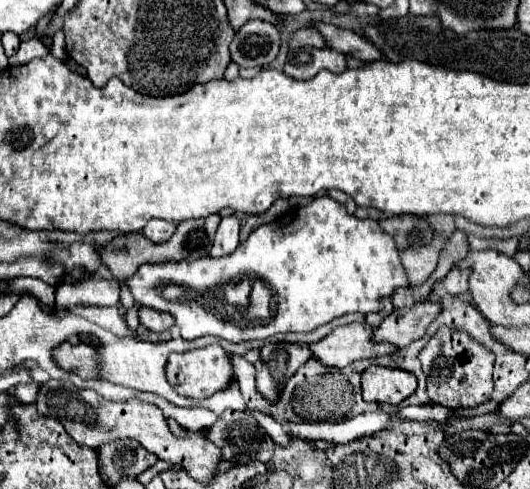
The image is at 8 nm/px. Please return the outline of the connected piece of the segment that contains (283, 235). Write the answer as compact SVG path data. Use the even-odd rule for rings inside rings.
M318 196L310 204L296 208L294 214L282 216L280 224L256 228L230 256L208 256L200 260L182 260L178 264L142 264L134 276L124 280L124 286L138 306L172 314L184 340L212 334L228 342L266 340L278 332L312 332L348 312L378 312L382 308L378 300L382 296L392 296L396 288L406 284L408 280L394 240L378 228L378 222L350 216L342 204L328 196ZM242 278L258 278L274 290L278 308L268 324L240 326L212 312L208 306L208 298L212 298L218 288L240 282ZM164 284L184 286L194 298L168 302L158 292Z

